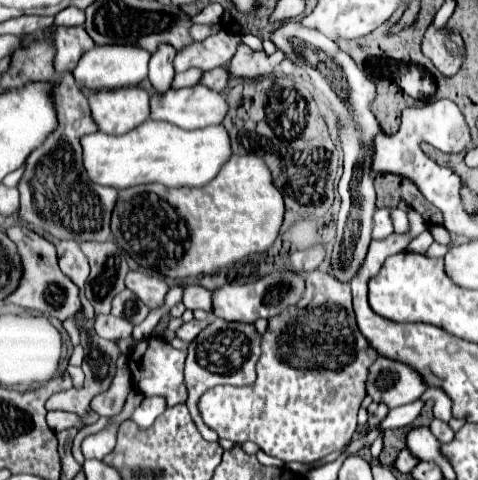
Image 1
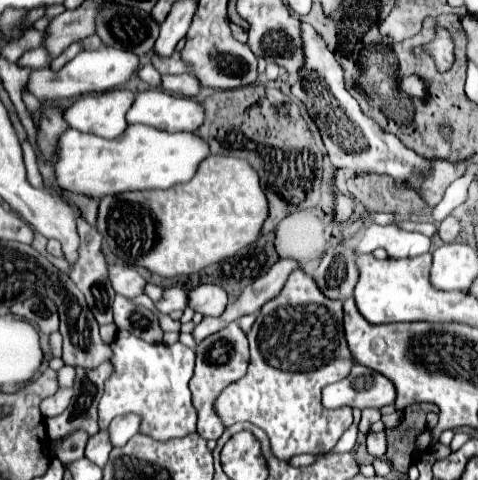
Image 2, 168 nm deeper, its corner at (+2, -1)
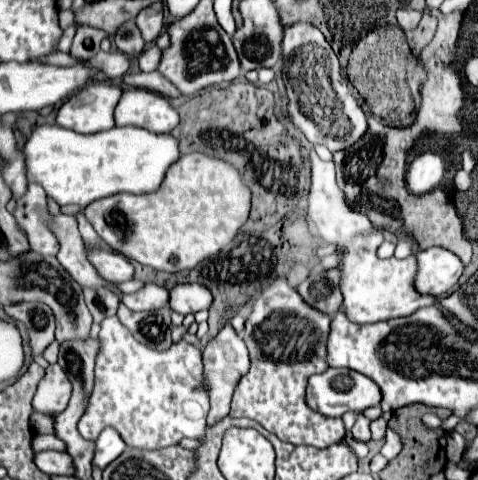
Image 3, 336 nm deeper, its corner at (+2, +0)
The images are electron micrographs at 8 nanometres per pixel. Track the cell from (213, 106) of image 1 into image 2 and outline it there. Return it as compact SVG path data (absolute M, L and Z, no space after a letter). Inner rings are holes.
M148 89L136 93L136 99L126 113L126 121L144 123L160 131L196 131L204 121L202 105L188 99L166 93L162 89Z

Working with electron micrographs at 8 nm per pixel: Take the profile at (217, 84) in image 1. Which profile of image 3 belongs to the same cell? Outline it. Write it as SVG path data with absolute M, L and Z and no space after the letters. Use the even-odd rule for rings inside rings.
M138 72L138 74L126 74L124 82L130 88L144 88L144 90L152 90L158 92L166 98L178 98L180 92L178 88L174 88L174 84L170 84L160 72Z

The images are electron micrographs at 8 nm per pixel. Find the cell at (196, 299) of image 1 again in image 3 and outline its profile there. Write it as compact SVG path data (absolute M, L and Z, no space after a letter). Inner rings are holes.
M146 284L140 292L136 294L124 294L122 302L130 308L130 310L158 310L168 306L170 302L170 292L164 286L158 284Z

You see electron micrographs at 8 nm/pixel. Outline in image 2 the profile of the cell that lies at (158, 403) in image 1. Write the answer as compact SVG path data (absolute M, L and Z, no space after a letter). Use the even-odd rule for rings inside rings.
M124 415L124 417L114 417L114 421L108 427L110 443L112 447L122 447L130 437L138 433L138 417L134 415Z

